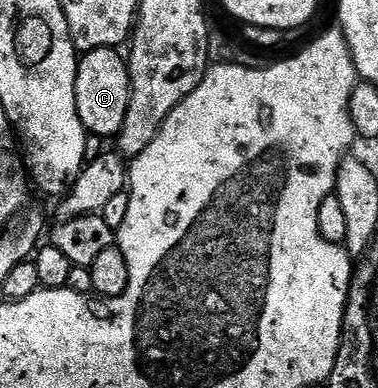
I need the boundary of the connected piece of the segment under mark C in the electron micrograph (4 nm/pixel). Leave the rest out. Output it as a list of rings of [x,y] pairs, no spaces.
[[[109,47],[87,51],[78,60],[76,109],[89,134],[114,137],[124,125],[130,100],[130,68],[127,60],[118,54],[115,48]]]

